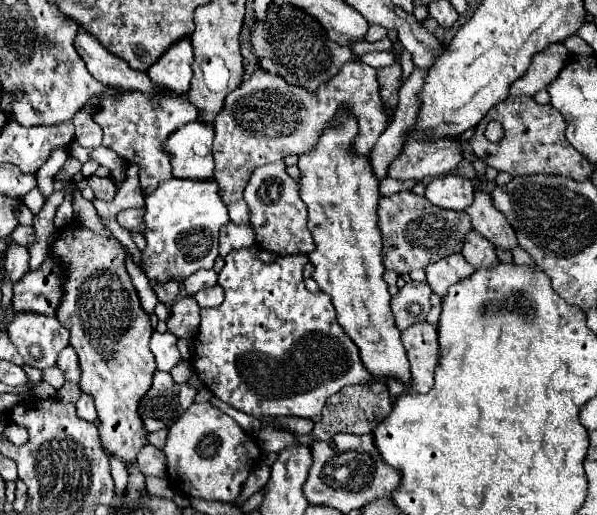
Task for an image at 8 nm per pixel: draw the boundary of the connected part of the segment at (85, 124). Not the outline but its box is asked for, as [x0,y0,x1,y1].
[72,98,102,148]

